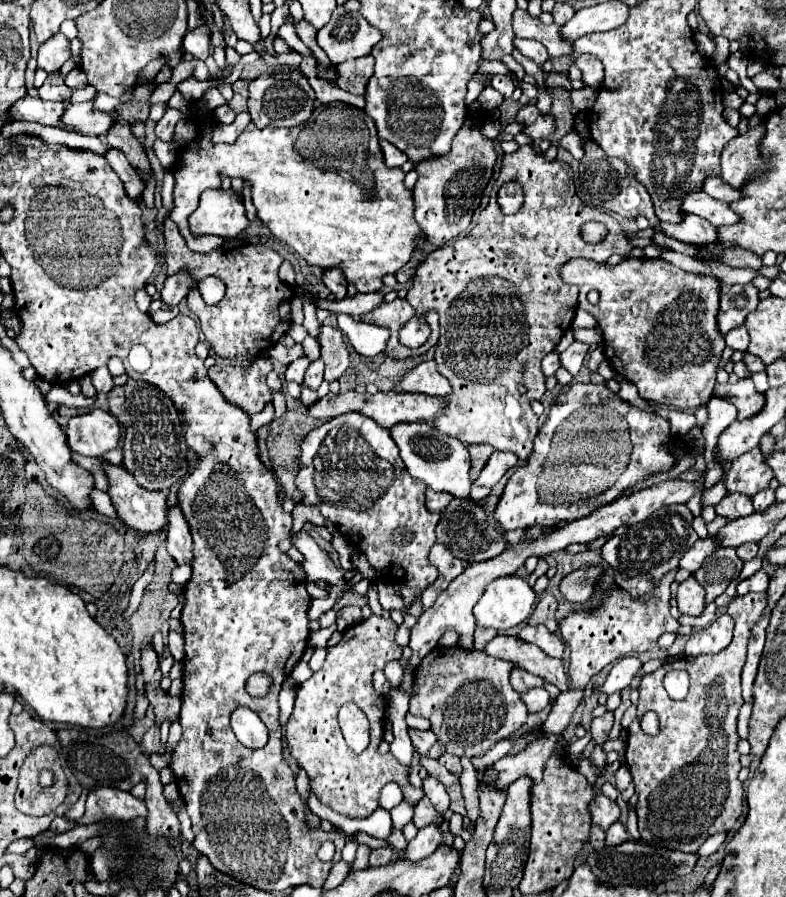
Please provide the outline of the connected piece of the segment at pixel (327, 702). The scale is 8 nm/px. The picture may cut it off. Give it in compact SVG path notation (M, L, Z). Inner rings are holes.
M380 616L364 618L356 624L356 634L352 638L342 638L336 646L328 648L324 666L314 672L304 684L298 686L294 712L286 724L286 744L290 758L302 766L308 774L310 788L316 798L336 810L338 814L350 818L366 818L378 808L380 790L388 782L396 782L404 799L415 806L424 796L416 790L408 776L406 768L392 754L378 754L378 744L382 740L382 722L386 712L386 700L372 688L372 674L384 670L388 662L402 658L402 646L394 640L396 624ZM354 702L370 720L370 746L362 754L354 754L340 732L338 710L340 706Z

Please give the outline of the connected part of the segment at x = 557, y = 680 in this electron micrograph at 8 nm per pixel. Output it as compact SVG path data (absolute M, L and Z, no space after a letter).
M498 634L488 644L488 648L484 648L484 652L492 654L496 658L510 660L510 662L518 664L520 668L524 666L524 670L528 670L530 674L536 674L536 676L544 678L546 682L558 686L562 692L566 692L566 688L568 688L568 676L564 672L562 660L550 658L540 648L526 644L526 642L520 642L520 638Z

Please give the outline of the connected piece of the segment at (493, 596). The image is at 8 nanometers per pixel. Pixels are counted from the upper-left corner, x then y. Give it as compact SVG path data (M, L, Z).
M502 576L490 582L474 606L476 626L508 630L524 622L532 614L536 594L526 580L518 576Z

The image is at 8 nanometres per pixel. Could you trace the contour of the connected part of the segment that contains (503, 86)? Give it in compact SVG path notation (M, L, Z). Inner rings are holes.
M494 76L492 88L496 88L504 98L510 98L512 92L514 92L514 82L508 76Z

